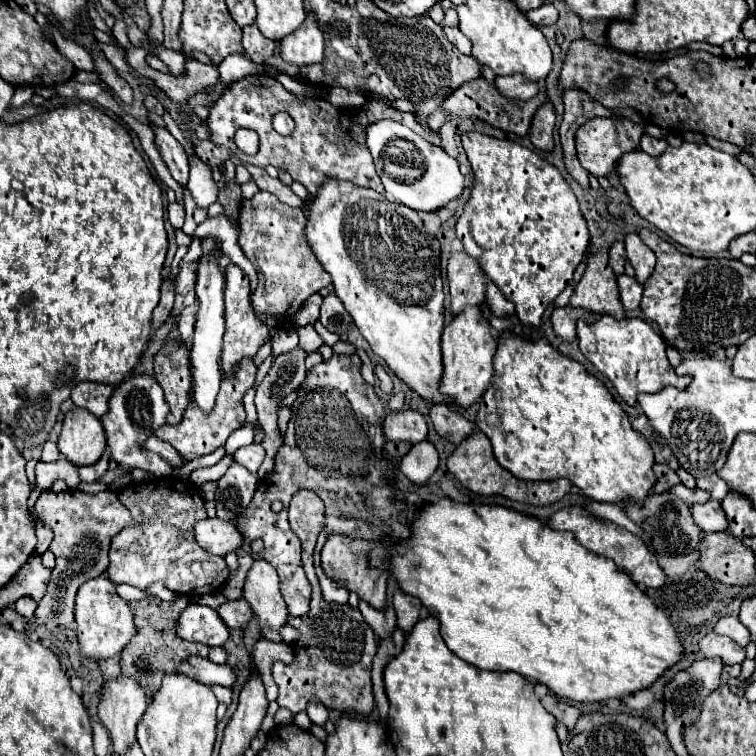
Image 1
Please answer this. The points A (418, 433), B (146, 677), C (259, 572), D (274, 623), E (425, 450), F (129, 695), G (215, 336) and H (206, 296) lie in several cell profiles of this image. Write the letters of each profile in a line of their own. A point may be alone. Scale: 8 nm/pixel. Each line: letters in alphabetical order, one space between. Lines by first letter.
A
B
C D
E
F
G H

